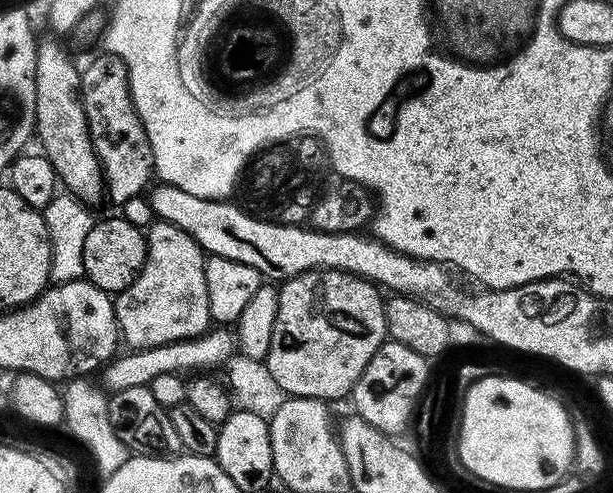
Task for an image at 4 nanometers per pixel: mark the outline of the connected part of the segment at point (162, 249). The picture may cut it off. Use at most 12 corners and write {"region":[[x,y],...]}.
{"region":[[154,221],[139,276],[116,295],[134,350],[210,329],[206,253]]}

